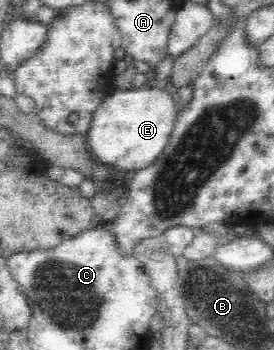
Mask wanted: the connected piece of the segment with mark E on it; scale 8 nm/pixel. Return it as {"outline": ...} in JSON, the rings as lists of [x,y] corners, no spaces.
{"outline":[[[162,85],[117,88],[95,110],[90,129],[85,134],[87,150],[99,162],[113,164],[119,176],[147,168],[165,150],[175,126],[176,116],[175,102]]]}

